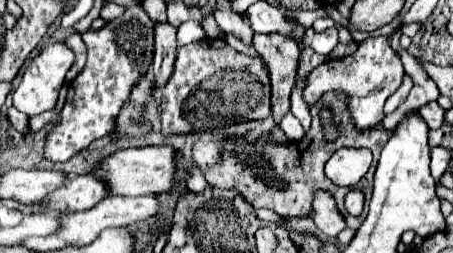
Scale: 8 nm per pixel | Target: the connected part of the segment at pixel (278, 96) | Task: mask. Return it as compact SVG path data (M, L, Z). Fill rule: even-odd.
M253 35L253 47L257 53L269 63L271 75L271 107L273 119L279 121L285 113L289 113L289 95L297 77L297 63L301 49L299 45L283 35Z

